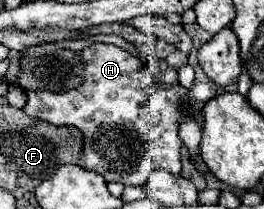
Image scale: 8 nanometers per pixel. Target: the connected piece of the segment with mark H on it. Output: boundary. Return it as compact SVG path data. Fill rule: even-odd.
M93 42L83 50L81 58L85 64L85 76L81 86L65 92L27 90L27 104L23 112L31 118L45 120L55 126L77 128L83 134L81 166L101 174L107 182L121 182L123 186L143 186L149 180L151 172L157 168L179 174L183 148L183 142L179 138L179 124L183 118L195 118L195 110L189 104L189 92L179 84L171 88L161 88L153 74L147 72L145 60L139 54L131 54L113 44Z

